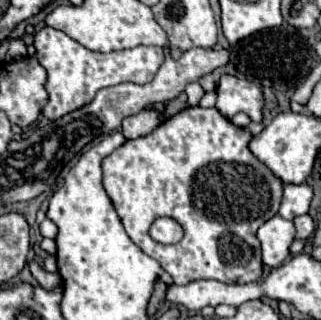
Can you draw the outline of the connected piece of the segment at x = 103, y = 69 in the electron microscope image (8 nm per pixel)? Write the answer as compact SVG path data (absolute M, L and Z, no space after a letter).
M48 26L36 32L34 46L36 46L38 62L48 72L46 90L50 94L50 100L44 106L42 114L50 120L58 120L64 114L92 102L94 94L100 88L116 86L122 82L134 82L134 84L152 82L158 66L164 62L164 50L158 46L136 46L130 50L118 50L118 52L110 52L110 54L90 52L80 42L76 42L70 36L56 32L54 28L48 28Z

